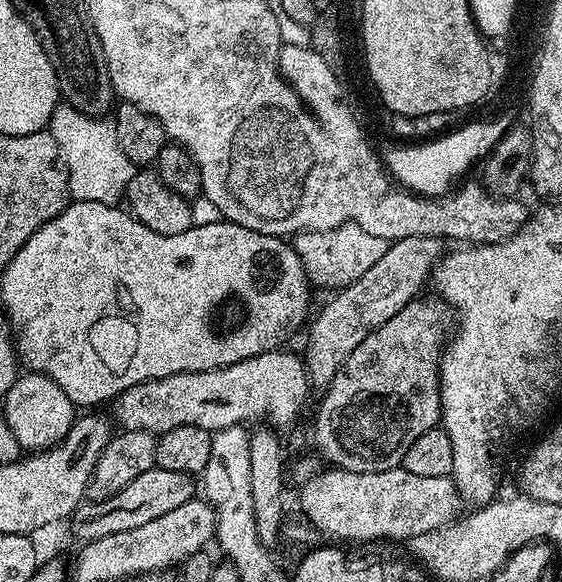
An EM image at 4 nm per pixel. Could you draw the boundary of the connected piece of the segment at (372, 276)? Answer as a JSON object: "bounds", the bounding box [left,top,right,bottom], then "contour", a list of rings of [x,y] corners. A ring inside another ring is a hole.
{"bounds":[302,236,445,388],"contour":[[[406,236],[389,245],[388,251],[372,268],[348,286],[337,289],[332,299],[311,319],[308,330],[308,347],[302,350],[304,369],[308,371],[308,381],[313,387],[326,388],[340,371],[345,357],[370,332],[382,328],[390,316],[402,312],[406,304],[417,297],[423,286],[445,253],[445,243],[439,238],[430,236]]]}

